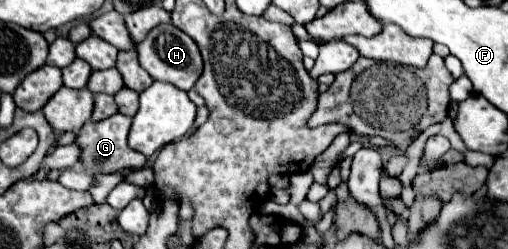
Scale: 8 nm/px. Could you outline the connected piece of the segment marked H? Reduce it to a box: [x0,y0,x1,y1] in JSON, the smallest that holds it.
[136,23,202,91]

